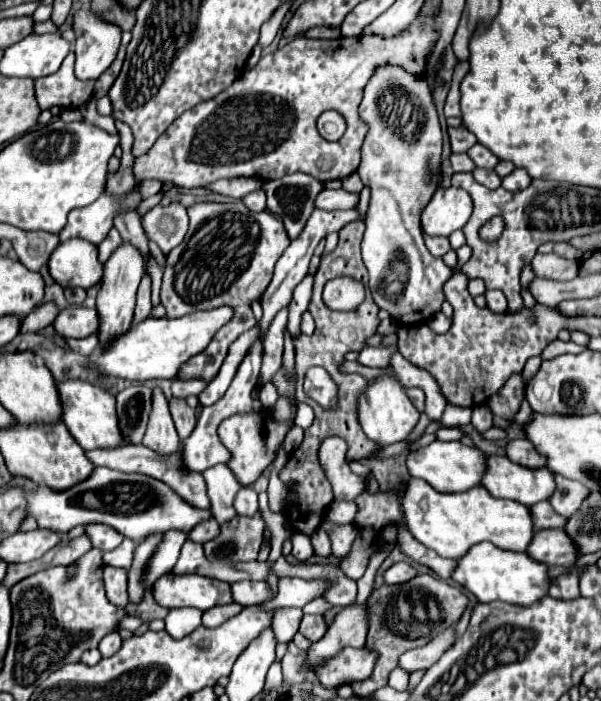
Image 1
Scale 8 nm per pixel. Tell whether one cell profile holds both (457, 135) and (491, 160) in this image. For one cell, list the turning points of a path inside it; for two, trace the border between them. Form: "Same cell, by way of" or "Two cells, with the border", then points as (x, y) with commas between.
Two cells, with the border (467, 153), (467, 150), (469, 150), (469, 148), (472, 145), (475, 145), (477, 143)

